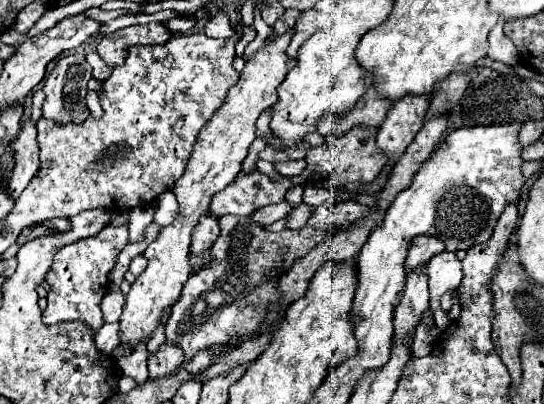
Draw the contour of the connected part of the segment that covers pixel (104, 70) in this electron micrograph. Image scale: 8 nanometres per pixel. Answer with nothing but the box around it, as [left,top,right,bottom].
[86,52,112,82]

